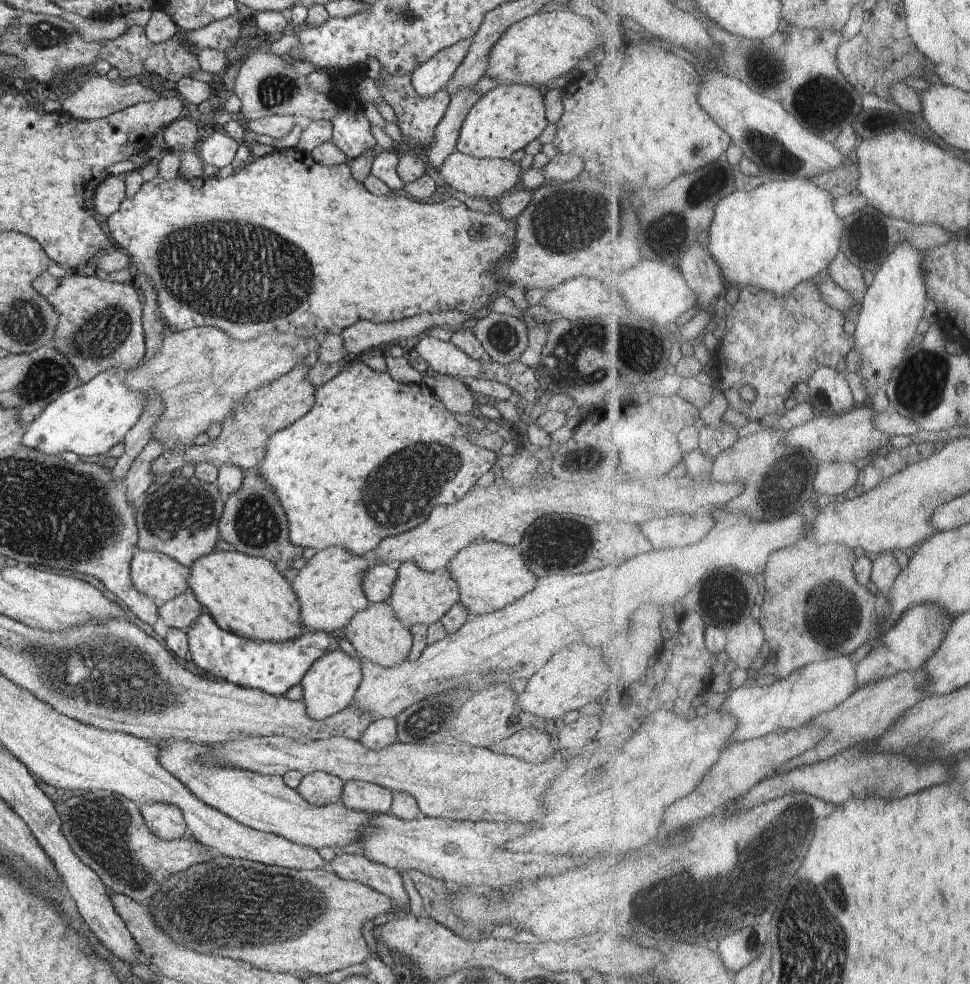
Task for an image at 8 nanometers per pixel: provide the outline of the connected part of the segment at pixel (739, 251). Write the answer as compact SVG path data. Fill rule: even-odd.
M812 179L768 181L751 191L738 191L722 200L716 222L711 226L709 249L722 264L725 278L731 284L753 285L780 296L790 296L802 282L818 279L821 272L830 272L844 246L847 219L836 210L837 198Z

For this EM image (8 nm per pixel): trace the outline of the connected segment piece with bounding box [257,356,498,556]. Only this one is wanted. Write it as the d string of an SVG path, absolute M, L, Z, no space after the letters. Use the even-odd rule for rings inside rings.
M362 356L359 361L347 364L336 378L332 378L330 382L316 387L312 410L302 418L299 418L294 424L276 432L268 440L268 444L266 444L266 456L257 465L257 468L258 472L260 472L260 478L272 488L272 492L280 500L280 506L284 508L284 514L288 518L290 542L292 544L296 544L296 546L302 549L316 548L316 551L321 551L332 546L340 546L340 548L346 548L350 554L365 556L373 553L378 544L385 538L408 532L424 524L428 520L430 513L437 506L454 504L458 500L462 500L466 496L466 493L475 487L474 484L476 484L480 477L495 468L498 459L496 452L472 443L468 438L469 433L476 434L476 430L467 423L462 425L457 415L454 412L450 412L444 406L444 403L432 389L430 381L423 381L419 384L405 384L393 379L388 370L374 371L370 369L363 362ZM396 488L398 488L398 498L400 498L400 510L398 510L398 514L396 514L396 498L394 498Z

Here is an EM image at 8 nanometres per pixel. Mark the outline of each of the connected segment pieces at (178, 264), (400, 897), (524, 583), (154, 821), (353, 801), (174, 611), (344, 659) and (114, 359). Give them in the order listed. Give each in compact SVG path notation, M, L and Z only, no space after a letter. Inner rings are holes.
M290 147L282 148L281 150L275 149L274 152L271 152L266 156L261 156L260 158L254 160L254 162L250 162L246 168L236 170L232 176L228 176L227 178L219 176L210 178L206 178L204 176L202 178L182 178L182 176L178 175L178 178L162 181L160 176L155 176L152 180L150 180L150 182L143 182L142 188L136 192L136 196L132 196L132 198L124 197L117 212L110 214L109 217L106 218L105 224L108 225L107 232L109 237L114 241L114 245L128 252L131 261L130 269L136 279L136 283L138 283L138 280L142 279L144 276L146 276L147 280L150 280L150 284L152 284L152 288L154 288L154 292L156 292L156 296L158 296L158 310L160 310L160 316L162 316L162 321L166 326L174 331L190 330L190 328L202 326L212 326L214 328L224 330L224 332L226 332L230 338L234 338L234 340L254 340L254 338L258 338L260 334L270 334L270 332L276 331L286 334L297 333L298 335L308 337L314 337L319 332L340 335L343 330L346 330L346 326L352 326L352 324L354 324L357 320L369 320L370 322L380 324L384 322L403 320L404 318L410 318L418 314L432 314L437 319L440 319L442 314L448 310L458 310L458 312L464 312L464 314L472 317L477 311L490 305L488 302L489 296L494 292L498 292L498 288L500 288L502 283L502 279L497 275L496 270L490 269L490 265L494 262L497 264L505 257L505 255L510 254L512 247L514 246L517 220L504 218L504 216L499 213L501 213L499 210L495 210L492 213L474 211L464 202L451 196L446 196L446 198L442 201L432 204L420 203L402 191L391 191L388 196L376 196L374 193L367 190L364 183L356 182L356 180L352 178L349 162L332 166L324 166L324 164L316 162L311 153L304 153L300 149ZM306 258L308 258L308 290L306 290Z
M351 853L334 856L331 864L334 873L341 879L359 882L387 896L393 907L393 915L403 916L408 913L410 898L397 868Z
M500 542L467 546L454 555L446 569L460 588L460 604L464 604L471 616L490 614L508 606L515 600L520 600L526 592L532 592L537 583L533 572L524 564L520 548Z
M154 802L152 804L140 803L139 810L144 818L146 828L162 838L162 840L180 840L185 835L189 835L182 810L172 804L162 804Z
M360 780L343 782L341 800L346 808L370 814L390 814L394 792L385 786Z
M190 587L176 598L158 605L157 609L160 618L170 630L178 628L183 631L186 631L194 620L206 611Z
M336 648L324 654L312 665L301 680L302 688L304 688L303 700L310 718L324 720L352 704L362 684L362 661L359 655L353 657L340 648Z
M46 271L32 284L58 312L58 326L56 326L56 334L52 338L52 346L56 350L62 350L62 354L68 358L68 362L76 368L81 384L92 380L97 374L108 368L122 368L122 370L130 371L138 367L145 358L145 332L141 319L143 303L137 285L117 283L111 278L101 280L96 275L87 277L74 271L68 271L61 278L52 277Z

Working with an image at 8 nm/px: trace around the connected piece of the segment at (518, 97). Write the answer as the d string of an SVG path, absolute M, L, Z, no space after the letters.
M504 84L484 94L468 111L460 128L456 151L480 159L506 160L540 137L549 123L543 90L532 85Z

